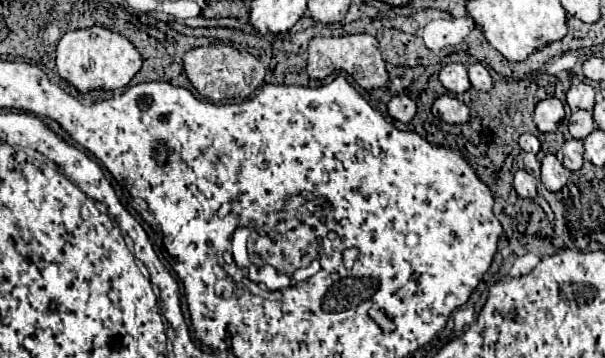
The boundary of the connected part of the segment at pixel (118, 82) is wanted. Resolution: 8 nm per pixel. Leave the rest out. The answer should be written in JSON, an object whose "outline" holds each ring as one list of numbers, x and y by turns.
{"outline":[[90,27,90,29,76,29,62,35,62,39,56,45,56,69,62,79,66,79,70,85,74,85,80,93,104,89,114,91,126,87,134,75,142,67,142,57,134,49,134,45,104,27]]}

